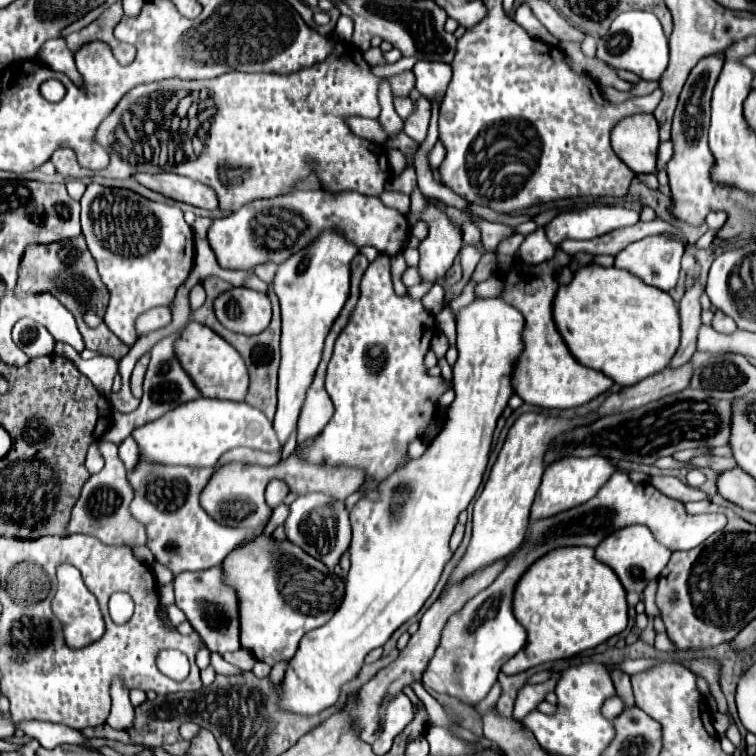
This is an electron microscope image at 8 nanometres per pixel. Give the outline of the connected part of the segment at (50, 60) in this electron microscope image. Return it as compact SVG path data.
M62 36L44 42L44 46L40 48L40 60L46 66L50 66L52 70L58 70L58 72L68 74L74 82L80 84L80 74L78 74L78 70L74 66L74 56L68 50L66 40Z

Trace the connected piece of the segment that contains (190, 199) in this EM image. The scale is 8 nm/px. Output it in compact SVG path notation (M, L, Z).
M140 174L140 184L166 196L176 202L184 202L190 206L214 210L218 208L216 192L210 186L204 186L196 180L178 174Z

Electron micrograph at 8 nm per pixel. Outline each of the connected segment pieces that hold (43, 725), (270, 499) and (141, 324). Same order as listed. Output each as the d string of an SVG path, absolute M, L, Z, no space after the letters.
M24 722L20 724L20 730L24 730L26 736L36 738L44 748L54 748L60 744L82 744L84 736L68 726L52 724L52 722Z
M272 480L265 490L265 500L270 508L276 508L283 503L290 490L282 480Z
M152 308L152 310L146 310L140 316L140 320L136 320L136 332L138 332L138 336L144 336L148 332L154 332L158 328L168 326L170 320L172 320L170 308Z

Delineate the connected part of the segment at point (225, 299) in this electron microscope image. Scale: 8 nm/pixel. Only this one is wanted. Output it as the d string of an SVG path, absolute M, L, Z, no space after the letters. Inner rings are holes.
M232 288L220 294L214 302L216 318L232 332L260 334L272 318L270 298L252 288Z

